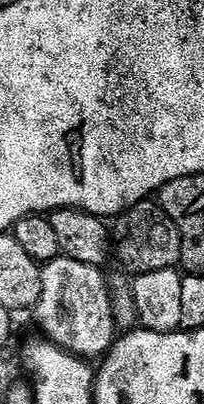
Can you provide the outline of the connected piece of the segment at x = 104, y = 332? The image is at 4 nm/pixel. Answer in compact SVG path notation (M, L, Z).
M59 255L45 262L41 271L40 299L34 308L36 321L47 340L86 361L109 352L116 337L109 284L94 265Z

